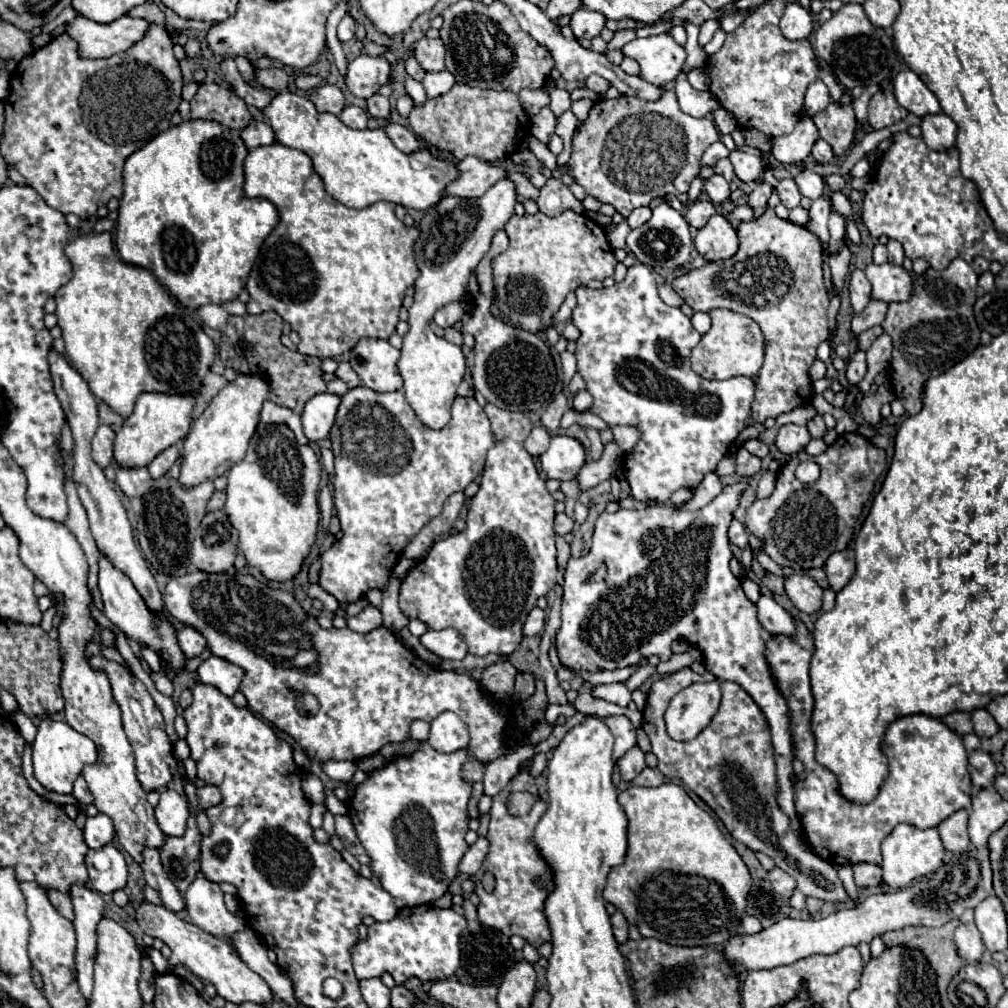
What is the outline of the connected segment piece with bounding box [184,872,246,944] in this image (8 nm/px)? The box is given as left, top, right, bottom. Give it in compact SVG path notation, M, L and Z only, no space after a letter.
M200 872L184 894L188 922L200 926L200 930L224 938L232 944L236 930L246 930L246 920L232 916L224 906L224 896L218 884L212 884Z

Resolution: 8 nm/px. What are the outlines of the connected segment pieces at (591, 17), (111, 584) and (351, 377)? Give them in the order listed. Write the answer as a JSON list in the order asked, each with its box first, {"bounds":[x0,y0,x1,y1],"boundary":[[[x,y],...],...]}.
[{"bounds":[570,8,606,40],"boundary":[[[580,8],[580,10],[576,10],[572,14],[570,28],[572,28],[572,32],[574,32],[576,38],[588,38],[588,40],[592,40],[592,38],[596,38],[602,32],[604,22],[606,22],[604,14]]]},{"bounds":[98,556,186,674],"boundary":[[[104,556],[100,558],[98,588],[102,592],[102,602],[104,602],[102,612],[114,626],[118,626],[128,638],[134,638],[138,644],[144,644],[152,652],[156,652],[164,662],[168,662],[168,666],[172,666],[172,670],[176,674],[180,670],[184,670],[186,658],[184,658],[184,654],[180,654],[180,644],[176,642],[174,624],[164,614],[160,614],[160,618],[156,618],[156,614],[148,614],[148,606],[144,606],[144,598],[140,598],[140,594],[136,594],[136,588],[132,586],[130,578],[124,576],[120,570],[116,570]]]},{"bounds":[336,362,360,388],"boundary":[[[340,362],[338,370],[336,370],[336,378],[340,378],[348,388],[356,388],[356,386],[360,386],[360,378],[358,378],[358,374],[350,368],[348,362]]]}]

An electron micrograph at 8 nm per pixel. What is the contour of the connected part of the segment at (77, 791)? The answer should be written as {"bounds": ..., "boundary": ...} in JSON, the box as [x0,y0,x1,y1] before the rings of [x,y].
{"bounds":[72,776,92,806],"boundary":[[[78,776],[78,778],[76,778],[72,796],[74,796],[80,804],[84,804],[84,806],[92,804],[92,794],[90,794],[90,790],[88,790],[88,786],[86,786],[86,782],[84,782],[84,778],[82,778],[82,776]]]}

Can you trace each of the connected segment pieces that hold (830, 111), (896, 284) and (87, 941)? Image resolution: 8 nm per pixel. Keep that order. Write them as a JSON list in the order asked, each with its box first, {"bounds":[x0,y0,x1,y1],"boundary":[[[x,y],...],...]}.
[{"bounds":[814,94,856,156],"boundary":[[[848,94],[842,96],[840,104],[830,104],[826,110],[818,112],[814,118],[814,124],[818,126],[820,138],[824,138],[836,156],[842,156],[854,138],[856,118],[852,110],[852,98]]]},{"bounds":[866,264,912,302],"boundary":[[[868,264],[866,278],[872,282],[872,298],[886,302],[906,302],[912,294],[910,274],[896,264]]]},{"bounds":[70,884,104,1000],"boundary":[[[72,884],[70,900],[74,908],[74,928],[78,936],[76,946],[76,970],[78,970],[78,984],[80,992],[86,1000],[90,1000],[92,982],[94,978],[94,958],[96,958],[96,926],[100,918],[104,918],[104,900],[102,896],[82,884]]]}]

